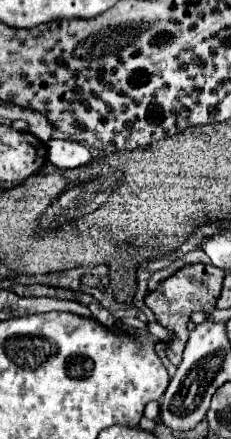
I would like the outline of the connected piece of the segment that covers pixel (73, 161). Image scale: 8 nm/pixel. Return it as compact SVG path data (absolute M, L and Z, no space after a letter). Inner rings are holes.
M52 138L46 144L46 150L48 150L48 160L62 170L78 168L92 160L86 146L82 146L78 142L70 142L70 140L54 140Z

